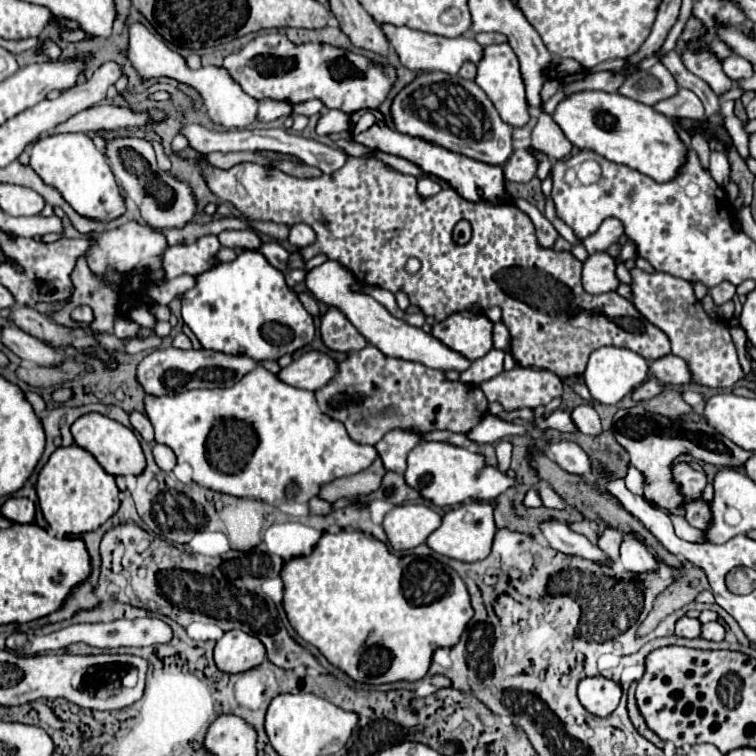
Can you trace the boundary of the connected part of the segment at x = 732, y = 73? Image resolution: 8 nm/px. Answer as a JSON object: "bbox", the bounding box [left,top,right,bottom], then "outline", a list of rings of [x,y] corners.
{"bbox":[723,54,753,80],"outline":[[[731,54],[731,56],[727,56],[723,62],[723,72],[731,78],[731,80],[739,80],[739,78],[749,78],[751,74],[753,74],[753,70],[751,70],[751,64],[745,60],[745,58],[741,58],[741,56],[735,56],[735,54]]]}

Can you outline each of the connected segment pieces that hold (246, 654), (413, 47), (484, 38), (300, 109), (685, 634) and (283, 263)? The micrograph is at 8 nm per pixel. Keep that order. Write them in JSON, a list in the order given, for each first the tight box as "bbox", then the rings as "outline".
[{"bbox":[215,630,265,672],"outline":[[[243,630],[225,632],[215,646],[215,664],[221,672],[247,672],[265,662],[265,646],[259,638]]]},{"bbox":[381,24,483,74],"outline":[[[383,24],[381,28],[383,28],[387,40],[391,42],[391,46],[395,48],[401,64],[409,70],[421,70],[421,72],[439,70],[439,72],[447,72],[447,74],[457,74],[463,62],[467,62],[467,60],[479,62],[483,56],[483,48],[473,38],[465,38],[465,36],[445,38],[445,36],[435,36],[435,34],[411,30],[405,26],[393,26],[393,24]]]},{"bbox":[475,32,507,46],"outline":[[[483,32],[483,34],[475,34],[475,40],[481,46],[487,46],[487,44],[503,44],[503,42],[507,42],[507,36],[497,34],[497,32]]]},{"bbox":[292,99,323,117],"outline":[[[313,99],[304,103],[294,104],[292,106],[295,114],[301,114],[310,117],[319,113],[323,107],[323,104],[319,100]]]},{"bbox":[675,618,701,638],"outline":[[[679,618],[677,624],[675,624],[675,636],[681,636],[681,638],[697,638],[701,634],[701,624],[697,618]]]},{"bbox":[257,242,289,272],"outline":[[[265,242],[265,244],[261,244],[261,248],[257,248],[257,252],[261,252],[271,266],[279,268],[281,272],[287,272],[289,252],[281,244],[277,244],[277,242]]]}]

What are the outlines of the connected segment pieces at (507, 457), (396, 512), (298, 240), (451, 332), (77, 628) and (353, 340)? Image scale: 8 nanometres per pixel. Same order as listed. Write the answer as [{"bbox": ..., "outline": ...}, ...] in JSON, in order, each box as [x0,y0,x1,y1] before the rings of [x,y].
[{"bbox":[495,440,511,474],"outline":[[[501,440],[499,446],[495,448],[495,452],[497,452],[497,460],[499,460],[499,470],[501,470],[503,474],[507,474],[509,462],[511,462],[511,444],[505,442],[505,440]]]},{"bbox":[385,504,441,550],"outline":[[[401,504],[387,512],[385,534],[393,550],[411,550],[423,544],[441,526],[441,516],[425,504]]]},{"bbox":[289,224,315,248],"outline":[[[295,224],[295,226],[291,226],[289,242],[291,242],[295,248],[305,248],[305,246],[309,246],[309,244],[315,242],[315,232],[313,232],[313,228],[307,226],[307,224]]]},{"bbox":[429,310,493,360],"outline":[[[465,310],[449,314],[445,320],[433,324],[429,334],[467,360],[477,360],[493,348],[491,330],[493,324],[485,316]]]},{"bbox":[39,618,173,652],"outline":[[[135,618],[135,620],[115,620],[109,624],[73,624],[69,628],[61,628],[47,636],[39,636],[39,652],[59,650],[73,642],[85,642],[97,648],[119,648],[119,646],[153,646],[153,644],[167,644],[173,638],[173,630],[159,618]]]},{"bbox":[321,308,367,352],"outline":[[[329,308],[321,318],[321,336],[329,350],[355,352],[367,346],[367,340],[357,332],[357,328],[337,310]]]}]

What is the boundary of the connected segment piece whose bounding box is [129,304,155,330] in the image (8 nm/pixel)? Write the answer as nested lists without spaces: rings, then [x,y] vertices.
[[[137,306],[137,308],[133,308],[131,312],[129,312],[129,318],[133,318],[137,324],[141,324],[141,326],[147,326],[147,328],[155,328],[155,318],[151,316],[151,312],[147,310],[147,306]]]

